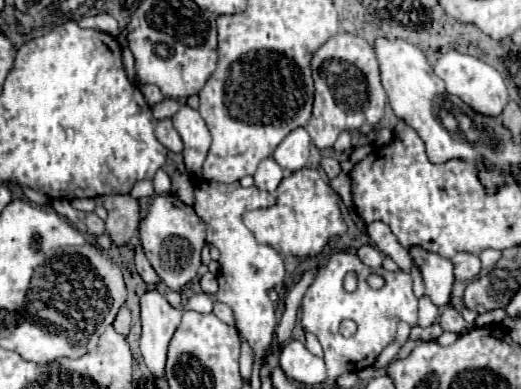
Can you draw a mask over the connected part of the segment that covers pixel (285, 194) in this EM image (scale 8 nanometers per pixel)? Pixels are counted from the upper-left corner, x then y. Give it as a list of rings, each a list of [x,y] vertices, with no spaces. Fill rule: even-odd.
[[[303,167],[283,181],[277,187],[277,203],[265,209],[245,213],[245,225],[263,245],[271,245],[281,255],[295,257],[317,257],[323,253],[325,245],[333,237],[341,237],[347,231],[347,223],[341,213],[341,197],[329,185],[321,171]]]

